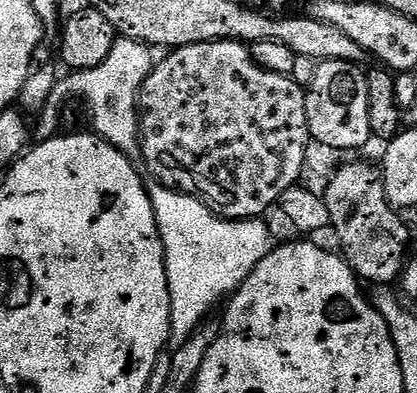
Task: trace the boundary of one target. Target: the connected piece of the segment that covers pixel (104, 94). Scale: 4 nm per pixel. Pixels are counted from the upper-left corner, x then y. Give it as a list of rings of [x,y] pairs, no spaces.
[[[115,38],[112,45],[112,53],[96,65],[96,69],[84,69],[75,71],[59,78],[54,86],[52,97],[48,97],[47,108],[52,112],[62,107],[66,98],[74,99],[82,94],[86,102],[86,115],[90,118],[93,134],[108,141],[117,151],[123,151],[125,155],[133,156],[140,147],[140,131],[138,121],[138,94],[144,85],[144,81],[150,76],[150,71],[156,62],[151,48],[145,43],[137,43],[134,39]]]

